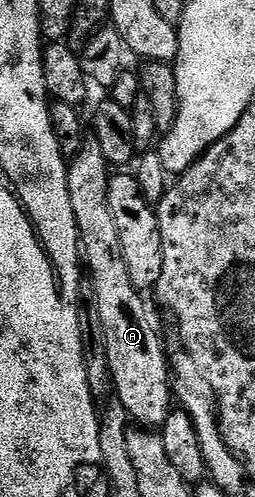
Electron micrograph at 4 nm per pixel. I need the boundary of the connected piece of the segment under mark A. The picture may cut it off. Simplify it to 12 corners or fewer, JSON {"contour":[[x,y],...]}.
{"contour":[[95,138],[69,161],[80,252],[127,417],[172,411],[159,309],[132,286]]}

